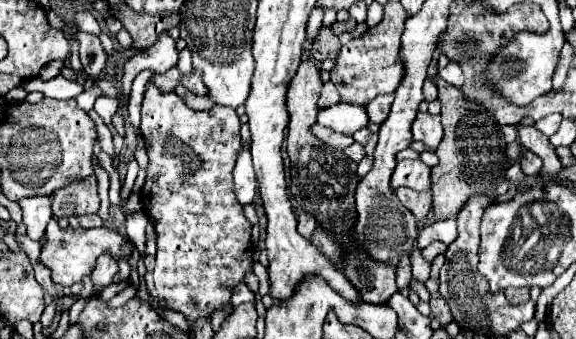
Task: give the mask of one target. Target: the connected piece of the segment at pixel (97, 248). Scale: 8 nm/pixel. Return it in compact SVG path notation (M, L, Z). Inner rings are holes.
M54 219L48 223L44 237L46 237L46 243L42 247L40 261L52 269L52 279L64 287L74 285L74 283L82 281L84 277L88 277L94 271L96 261L102 253L110 253L110 257L114 261L120 261L120 259L128 261L134 251L134 243L130 239L124 239L116 229L110 229L110 227L94 227L94 229L68 227L62 231Z

